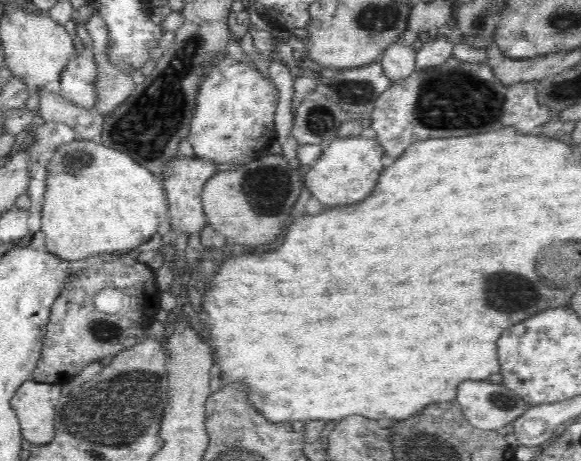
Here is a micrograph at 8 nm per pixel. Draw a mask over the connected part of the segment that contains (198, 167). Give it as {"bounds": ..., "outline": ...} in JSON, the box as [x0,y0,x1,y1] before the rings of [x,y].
{"bounds":[160,156,218,235],"outline":[[[182,156],[174,163],[174,173],[166,173],[160,180],[169,206],[167,216],[170,216],[172,230],[178,235],[200,233],[208,225],[201,191],[204,189],[205,183],[218,172],[216,165],[215,161],[206,158]]]}

